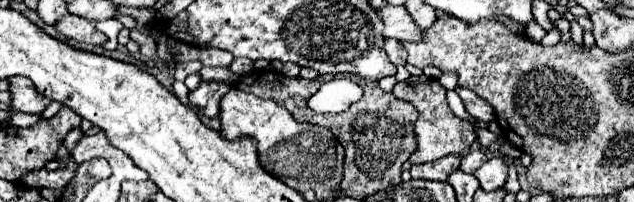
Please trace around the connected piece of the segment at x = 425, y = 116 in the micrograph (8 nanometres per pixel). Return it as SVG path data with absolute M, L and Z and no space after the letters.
M411 76L405 82L397 82L393 88L395 96L409 100L419 112L419 120L415 122L419 150L415 154L411 154L411 164L435 162L435 160L449 156L449 154L461 154L463 150L467 152L477 138L473 126L467 120L461 120L451 112L447 98L445 98L445 92L447 90L435 78L427 78L427 76Z

